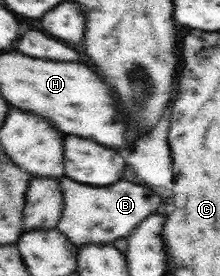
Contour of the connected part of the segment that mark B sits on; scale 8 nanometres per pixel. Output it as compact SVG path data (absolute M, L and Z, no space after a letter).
M63 177L59 183L65 205L57 229L78 248L88 243L111 244L116 239L127 237L133 231L133 227L155 214L161 203L157 193L131 181L117 181L107 187L91 187Z

